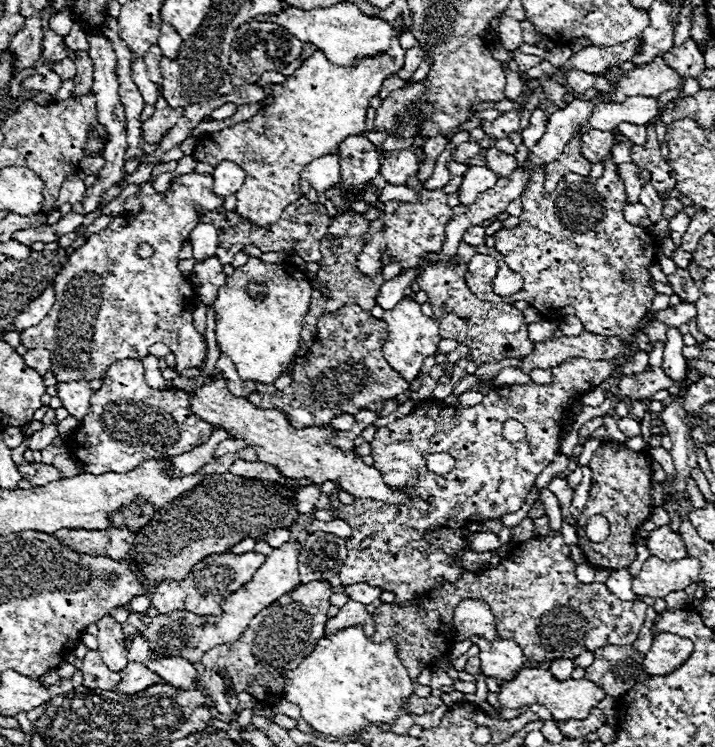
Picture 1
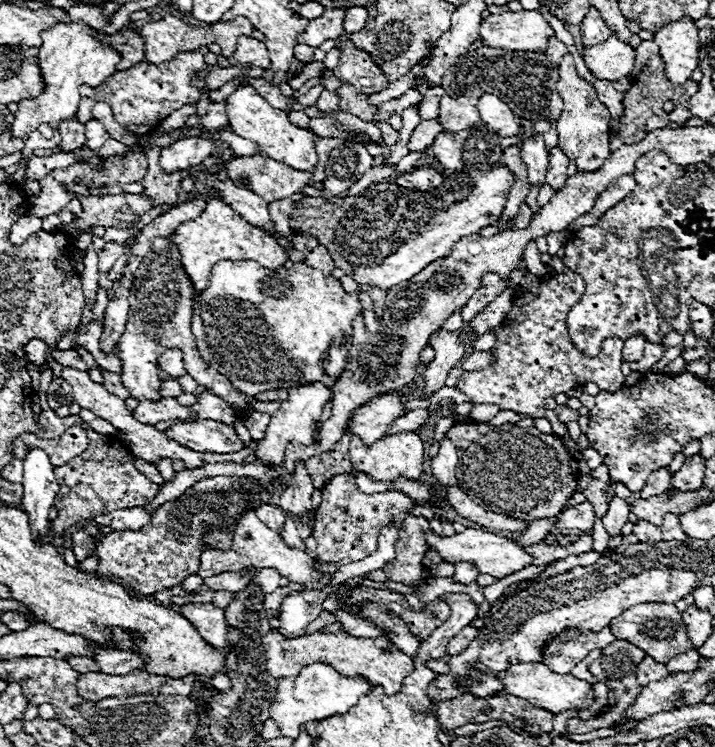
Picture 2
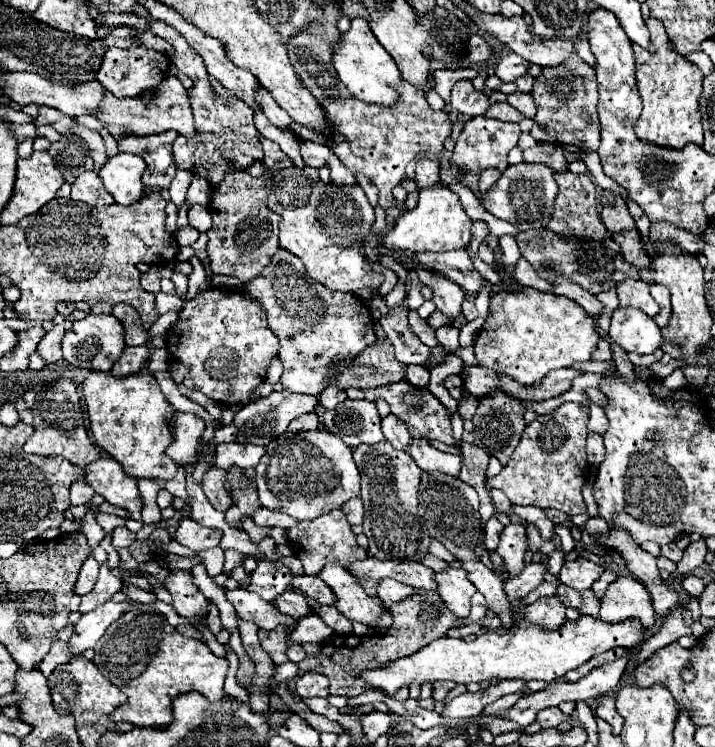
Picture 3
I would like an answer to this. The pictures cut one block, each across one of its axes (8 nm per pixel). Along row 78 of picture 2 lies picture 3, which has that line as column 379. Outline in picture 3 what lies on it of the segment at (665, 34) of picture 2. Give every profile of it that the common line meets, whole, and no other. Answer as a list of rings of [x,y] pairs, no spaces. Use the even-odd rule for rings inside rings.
[[[580,616],[578,620],[566,620],[556,632],[544,632],[544,628],[536,628],[536,624],[528,624],[528,620],[516,622],[504,634],[488,632],[478,636],[472,642],[456,640],[456,638],[438,638],[418,650],[412,656],[400,658],[386,668],[366,670],[362,680],[384,690],[386,694],[394,694],[398,688],[408,686],[412,682],[436,682],[436,680],[454,680],[462,684],[484,682],[484,680],[544,680],[554,682],[562,678],[568,670],[578,668],[586,660],[616,646],[634,648],[644,640],[644,628],[636,620],[624,620],[620,624],[608,624],[596,620],[592,616]]]

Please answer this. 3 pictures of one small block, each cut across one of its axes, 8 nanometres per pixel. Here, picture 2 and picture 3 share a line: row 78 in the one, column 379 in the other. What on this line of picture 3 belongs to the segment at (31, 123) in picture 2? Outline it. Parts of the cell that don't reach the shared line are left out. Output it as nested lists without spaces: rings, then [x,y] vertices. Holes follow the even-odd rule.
[[[354,18],[350,30],[340,36],[338,44],[334,46],[332,62],[338,78],[346,84],[352,96],[370,104],[380,104],[380,106],[392,106],[396,102],[398,94],[394,90],[394,84],[402,80],[400,70],[392,60],[392,56],[388,56],[388,52],[384,52],[384,48],[376,44],[376,36],[368,32],[368,22],[364,18]]]

